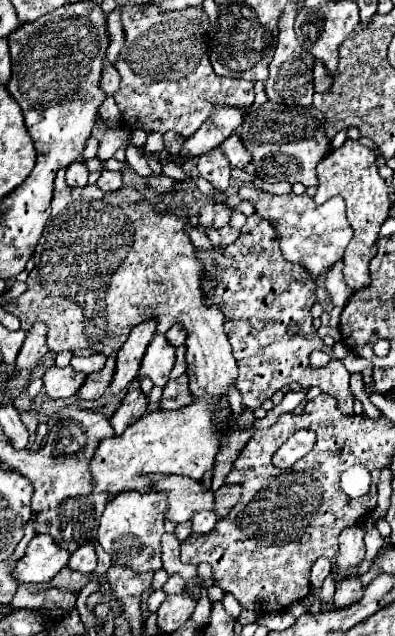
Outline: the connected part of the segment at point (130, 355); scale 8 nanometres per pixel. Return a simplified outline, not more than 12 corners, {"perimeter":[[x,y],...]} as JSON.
{"perimeter":[[156,318],[132,328],[118,350],[112,394],[138,376]]}

